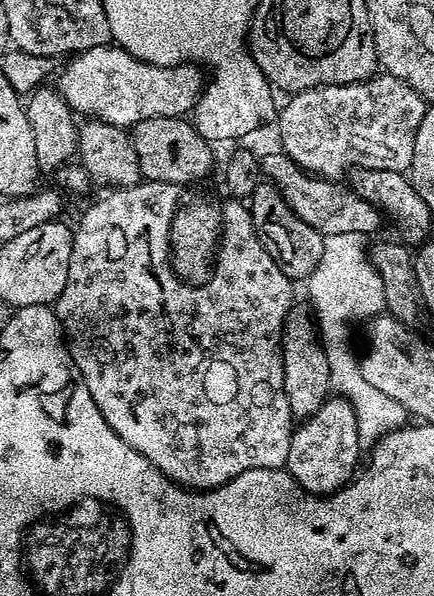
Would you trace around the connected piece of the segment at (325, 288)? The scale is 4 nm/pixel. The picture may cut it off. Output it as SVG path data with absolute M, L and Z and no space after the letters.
M349 232L324 236L323 253L315 269L305 281L307 296L311 299L310 311L317 325L319 342L327 359L330 391L336 397L345 399L355 412L360 441L378 441L394 428L402 428L408 423L407 409L398 404L389 394L383 394L370 382L365 382L360 357L351 349L351 323L354 320L368 321L380 315L385 308L385 290L381 278L371 265L369 244L362 232Z

